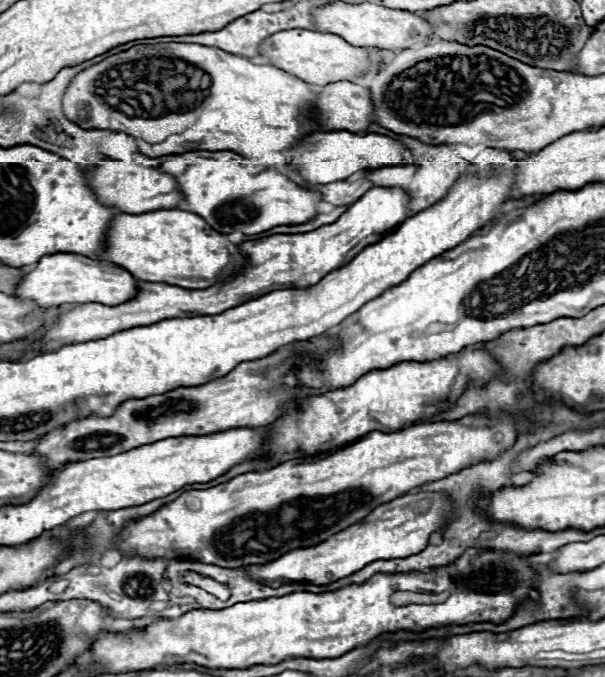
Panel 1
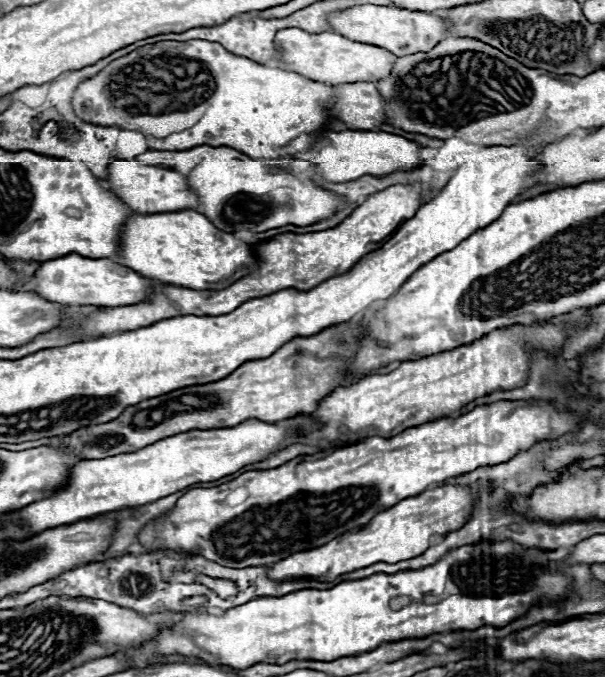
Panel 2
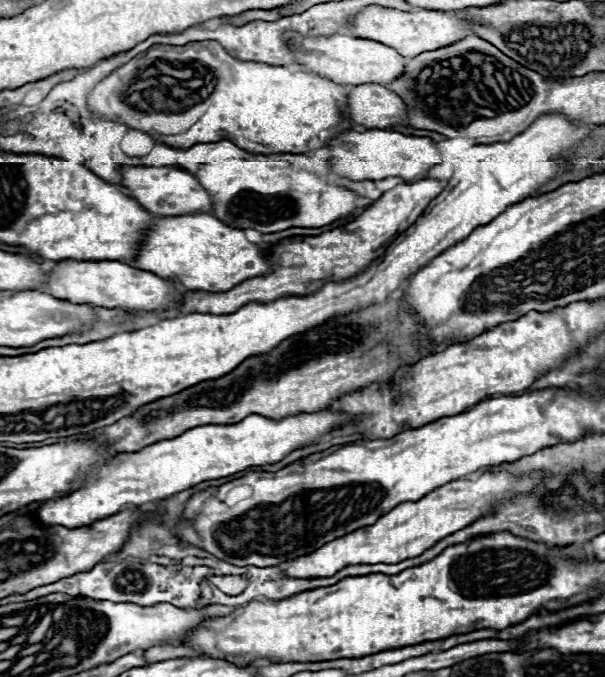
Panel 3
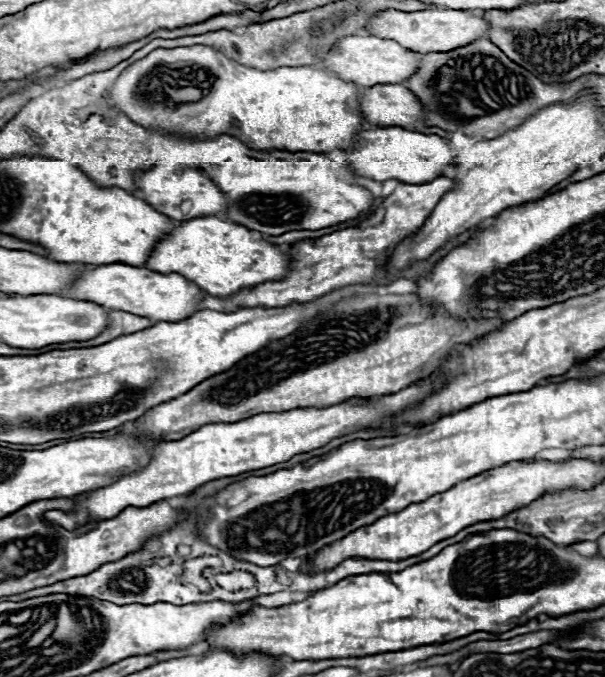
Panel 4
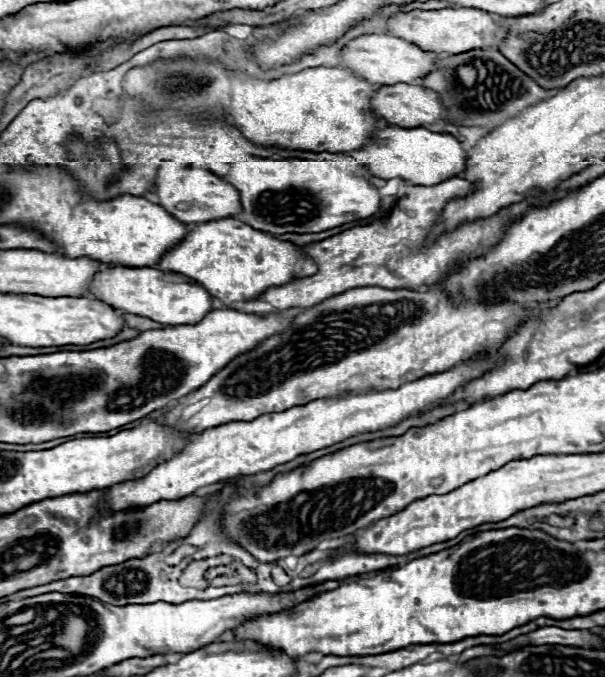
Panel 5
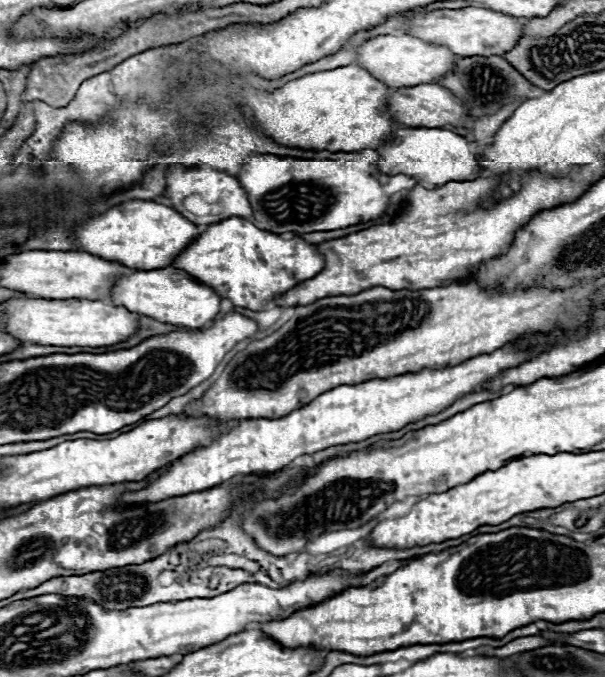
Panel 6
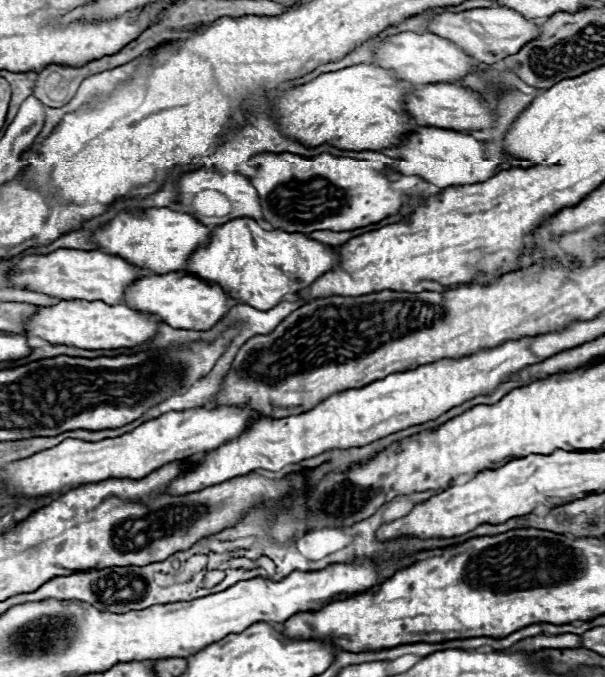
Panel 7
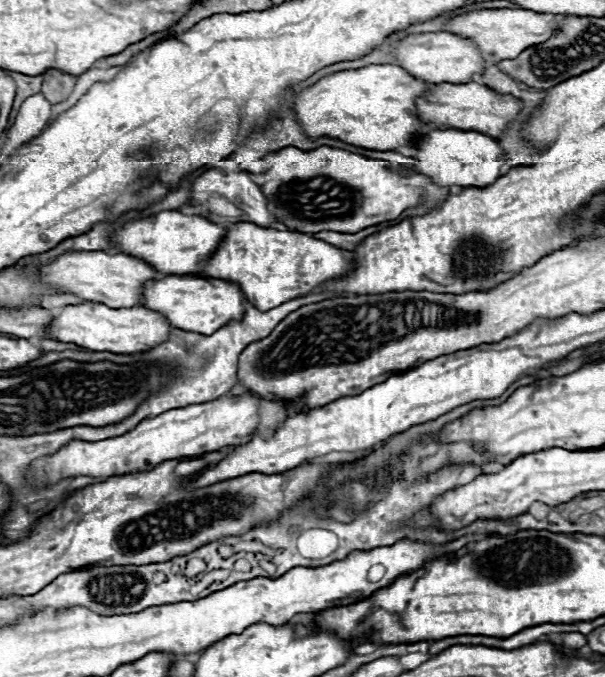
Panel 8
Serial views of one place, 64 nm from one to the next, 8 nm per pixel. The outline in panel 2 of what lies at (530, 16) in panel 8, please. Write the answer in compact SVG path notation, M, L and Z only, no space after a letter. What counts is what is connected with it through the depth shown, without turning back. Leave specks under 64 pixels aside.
M362 4L340 12L330 12L326 20L330 22L332 30L340 32L352 42L370 42L372 46L382 46L384 50L394 52L396 56L414 54L418 50L430 50L446 36L446 24L440 16L432 16L428 12L412 12L396 6Z

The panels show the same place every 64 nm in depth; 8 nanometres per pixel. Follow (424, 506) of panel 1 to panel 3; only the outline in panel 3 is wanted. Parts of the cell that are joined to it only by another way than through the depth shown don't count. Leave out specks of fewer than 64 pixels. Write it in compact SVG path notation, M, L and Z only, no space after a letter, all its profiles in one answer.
M508 472L498 474L482 474L476 480L454 480L416 502L402 502L392 508L388 514L380 516L372 526L358 528L326 546L314 550L314 554L306 554L302 558L294 558L288 562L288 568L282 570L284 576L290 578L330 578L346 566L354 564L394 564L406 558L416 558L434 542L466 528L470 522L486 516L494 510L498 502L514 496L516 492L528 492L538 484L540 474L530 476L514 476Z

